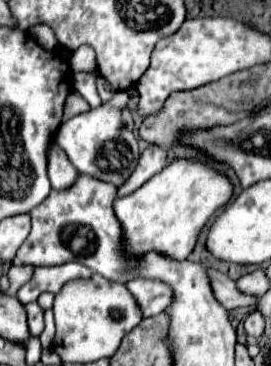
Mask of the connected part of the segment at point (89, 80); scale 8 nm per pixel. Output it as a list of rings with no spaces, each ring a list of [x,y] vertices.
[[[74,73],[74,89],[90,103],[90,107],[98,107],[102,103],[96,91],[96,75],[92,73]]]

